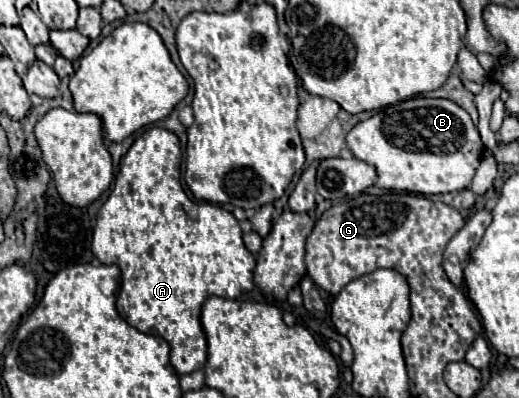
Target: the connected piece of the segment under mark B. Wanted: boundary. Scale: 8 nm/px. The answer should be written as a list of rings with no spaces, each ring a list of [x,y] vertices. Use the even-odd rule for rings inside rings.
[[[428,97],[406,99],[360,121],[348,133],[346,145],[356,159],[376,167],[378,187],[422,195],[466,189],[484,153],[484,143],[470,115],[450,99]]]

